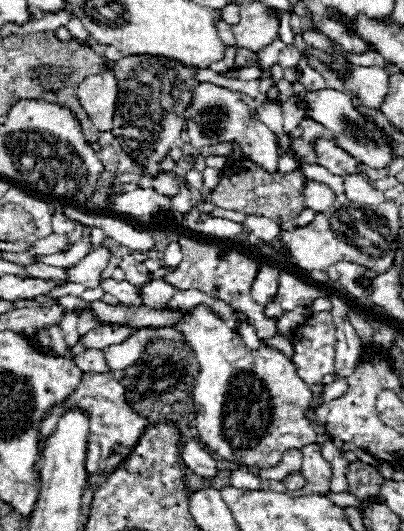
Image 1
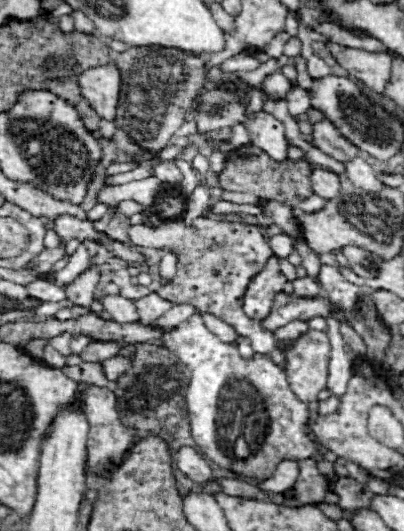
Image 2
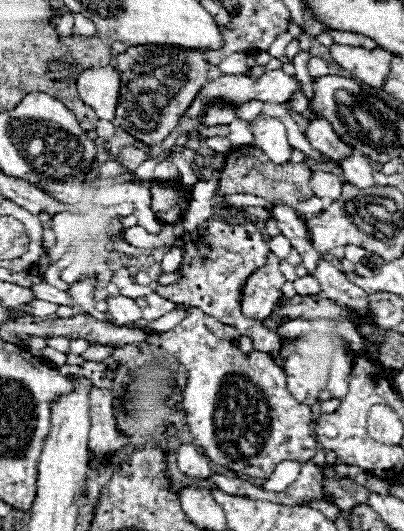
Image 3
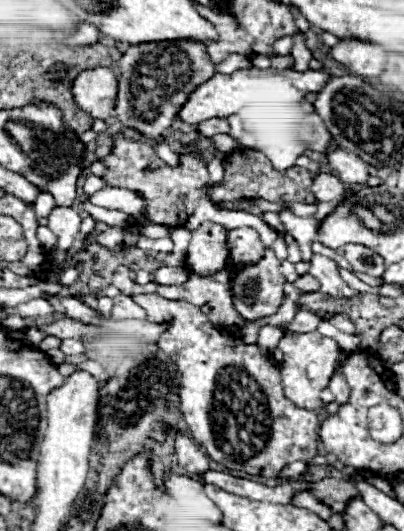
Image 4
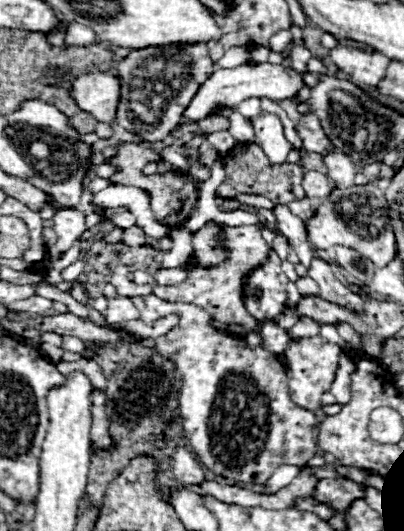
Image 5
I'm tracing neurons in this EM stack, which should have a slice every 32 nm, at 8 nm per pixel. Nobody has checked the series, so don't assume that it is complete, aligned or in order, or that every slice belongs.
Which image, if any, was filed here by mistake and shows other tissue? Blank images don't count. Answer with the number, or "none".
none

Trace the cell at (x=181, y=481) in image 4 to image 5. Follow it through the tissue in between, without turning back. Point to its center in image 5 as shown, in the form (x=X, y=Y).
(x=196, y=517)

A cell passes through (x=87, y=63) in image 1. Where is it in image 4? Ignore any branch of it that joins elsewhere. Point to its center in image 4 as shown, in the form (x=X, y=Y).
(x=20, y=63)

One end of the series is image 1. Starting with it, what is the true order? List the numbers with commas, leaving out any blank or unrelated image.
1, 2, 3, 5, 4

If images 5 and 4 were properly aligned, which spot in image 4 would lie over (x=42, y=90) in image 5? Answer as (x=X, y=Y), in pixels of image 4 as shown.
(x=47, y=85)

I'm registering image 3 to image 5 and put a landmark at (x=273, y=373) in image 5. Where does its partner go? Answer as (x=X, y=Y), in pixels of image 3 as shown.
(x=268, y=371)

